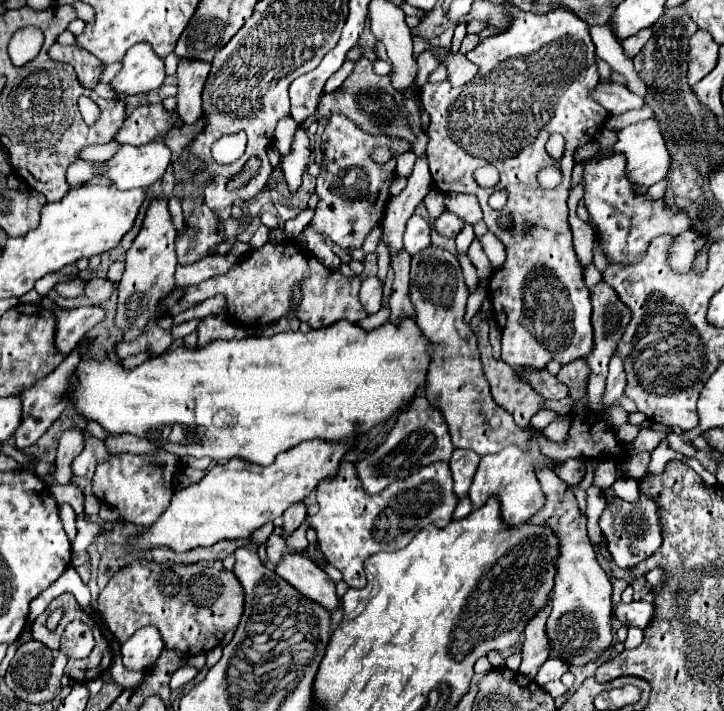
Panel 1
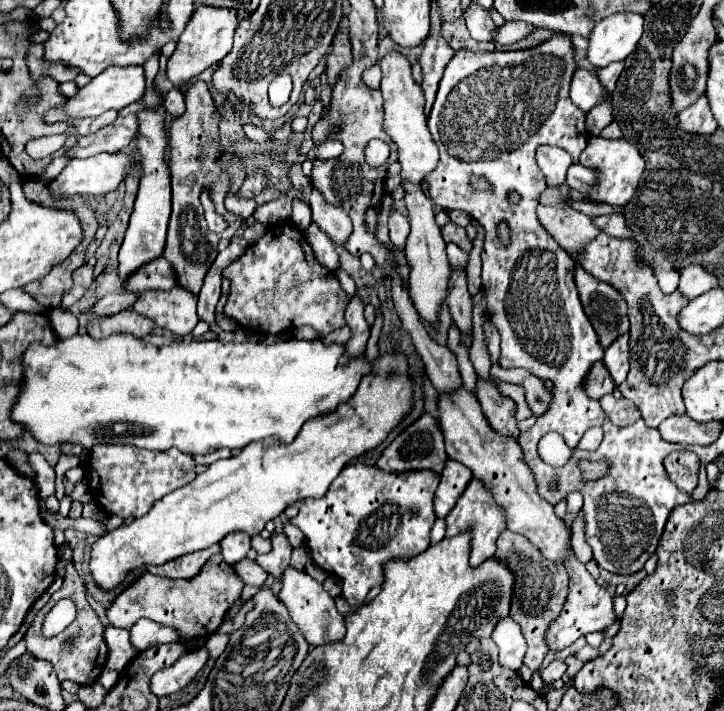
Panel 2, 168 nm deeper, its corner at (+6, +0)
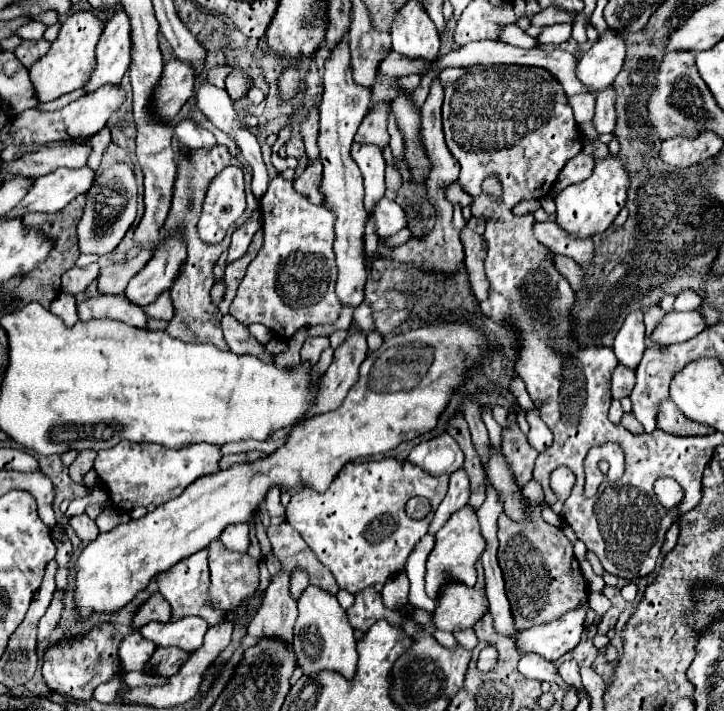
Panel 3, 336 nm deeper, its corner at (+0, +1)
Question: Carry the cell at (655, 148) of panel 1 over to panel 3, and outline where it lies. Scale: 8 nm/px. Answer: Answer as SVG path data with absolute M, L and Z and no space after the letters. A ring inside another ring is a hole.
M607 155L603 159L595 159L595 171L589 179L569 185L561 191L561 195L555 199L557 203L557 223L579 237L589 237L595 233L605 231L617 213L625 207L625 195L629 191L629 171L625 167L625 161L619 155Z

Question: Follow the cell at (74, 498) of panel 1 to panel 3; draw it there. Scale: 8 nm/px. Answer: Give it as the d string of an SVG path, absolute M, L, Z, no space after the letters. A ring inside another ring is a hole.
M87 513L71 517L71 519L69 519L69 525L75 529L75 533L77 533L77 537L79 537L81 541L93 541L93 539L99 535L95 521L89 519Z

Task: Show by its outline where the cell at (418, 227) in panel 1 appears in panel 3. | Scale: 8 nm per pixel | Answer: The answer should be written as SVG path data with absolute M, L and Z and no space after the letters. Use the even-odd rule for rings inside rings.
M385 197L373 207L371 215L375 217L375 227L377 227L379 237L391 237L403 227L407 227L407 215L403 207Z

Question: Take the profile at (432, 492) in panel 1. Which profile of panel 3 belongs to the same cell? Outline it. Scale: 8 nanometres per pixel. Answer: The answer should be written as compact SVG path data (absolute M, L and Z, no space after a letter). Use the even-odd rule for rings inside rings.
M387 457L387 459L381 459L381 461L363 461L363 463L347 463L347 465L345 465L345 467L343 467L343 469L339 471L339 475L337 475L337 477L333 479L331 487L329 487L329 489L327 489L325 493L317 493L317 491L313 491L313 489L309 489L309 487L301 487L301 489L299 489L299 491L297 491L297 493L295 493L293 497L291 497L291 501L289 501L289 505L287 505L287 521L289 521L289 523L291 523L291 525L293 525L293 527L295 527L295 529L297 529L299 533L301 533L301 537L303 537L303 539L305 539L305 543L307 543L307 545L311 547L311 551L313 551L313 553L317 555L317 559L319 559L319 561L321 561L321 563L323 563L325 567L329 567L329 571L331 571L331 573L335 575L337 583L339 583L339 587L341 587L341 589L347 589L347 591L349 591L349 593L353 593L353 595L357 595L357 593L359 593L359 591L363 591L365 587L373 587L373 585L377 585L377 583L385 585L385 583L387 583L387 581L389 581L389 579L391 579L393 575L397 575L397 573L405 571L405 563L407 563L407 557L411 555L411 551L415 549L415 545L417 545L417 543L421 541L421 537L425 537L425 535L427 535L427 531L429 531L429 523L431 523L431 519L433 519L433 511L435 511L435 509L439 507L441 499L443 499L443 497L445 497L445 493L447 493L447 481L449 481L449 477L447 477L447 475L441 475L441 477L433 477L433 475L425 473L423 469L419 469L419 467L413 467L411 463L407 463L407 461L397 461L397 459L393 459L393 457ZM415 495L423 495L423 497L427 497L427 499L431 501L431 509L433 509L433 511L431 511L431 513L429 513L429 515L427 515L425 519L421 519L421 521L413 521L413 519L409 519L409 517L405 515L405 503L407 503L407 501L409 501L411 497L415 497Z

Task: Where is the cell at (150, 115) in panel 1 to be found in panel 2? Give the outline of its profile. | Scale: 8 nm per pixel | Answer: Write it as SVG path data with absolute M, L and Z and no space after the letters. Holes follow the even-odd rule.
M129 114L125 118L117 118L103 130L89 134L85 138L79 138L67 152L67 158L89 158L97 156L101 152L119 152L127 148L127 144L137 136L137 118L135 114Z

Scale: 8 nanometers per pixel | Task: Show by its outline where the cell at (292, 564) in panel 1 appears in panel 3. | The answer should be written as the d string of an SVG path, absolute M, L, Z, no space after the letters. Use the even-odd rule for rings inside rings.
M311 585L301 593L297 603L299 603L299 617L293 633L293 649L297 653L297 665L303 667L305 675L331 669L351 679L357 665L357 651L355 651L357 639L345 609L337 603L335 595L327 595L327 591L321 591L321 587Z

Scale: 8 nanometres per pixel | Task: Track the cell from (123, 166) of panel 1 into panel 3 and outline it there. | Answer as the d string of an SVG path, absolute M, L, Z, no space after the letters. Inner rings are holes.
M87 165L81 169L59 167L57 171L41 179L35 179L35 185L31 187L31 191L23 197L23 201L7 217L21 217L29 211L41 211L41 213L61 211L77 195L87 193L95 177L97 173Z

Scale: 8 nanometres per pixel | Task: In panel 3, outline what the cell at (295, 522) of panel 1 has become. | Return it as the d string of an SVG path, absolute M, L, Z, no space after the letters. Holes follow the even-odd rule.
M281 567L279 573L271 579L271 585L265 591L265 599L251 625L247 635L253 637L279 637L283 641L293 639L293 625L297 619L297 601L289 591L289 573Z

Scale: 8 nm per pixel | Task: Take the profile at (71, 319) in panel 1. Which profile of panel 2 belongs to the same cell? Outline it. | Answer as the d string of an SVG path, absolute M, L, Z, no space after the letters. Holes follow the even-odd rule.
M119 292L119 294L107 294L103 296L95 306L93 306L93 314L97 318L105 318L105 316L111 316L111 314L117 314L121 310L127 310L131 308L135 302L137 302L137 294L133 292Z

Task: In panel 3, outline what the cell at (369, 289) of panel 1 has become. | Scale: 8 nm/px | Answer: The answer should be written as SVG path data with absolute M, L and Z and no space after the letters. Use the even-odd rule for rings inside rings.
M355 321L349 325L349 337L335 349L333 363L323 375L321 391L317 395L317 401L313 409L307 413L307 417L333 411L339 407L347 395L347 391L357 383L359 379L359 367L367 357L367 339L357 327Z

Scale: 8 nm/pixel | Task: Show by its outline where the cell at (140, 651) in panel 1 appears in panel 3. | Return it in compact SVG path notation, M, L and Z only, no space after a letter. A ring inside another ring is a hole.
M183 617L177 621L167 623L147 623L139 629L139 633L153 641L157 647L179 647L183 651L195 651L203 643L203 635L207 633L209 625L201 617Z

